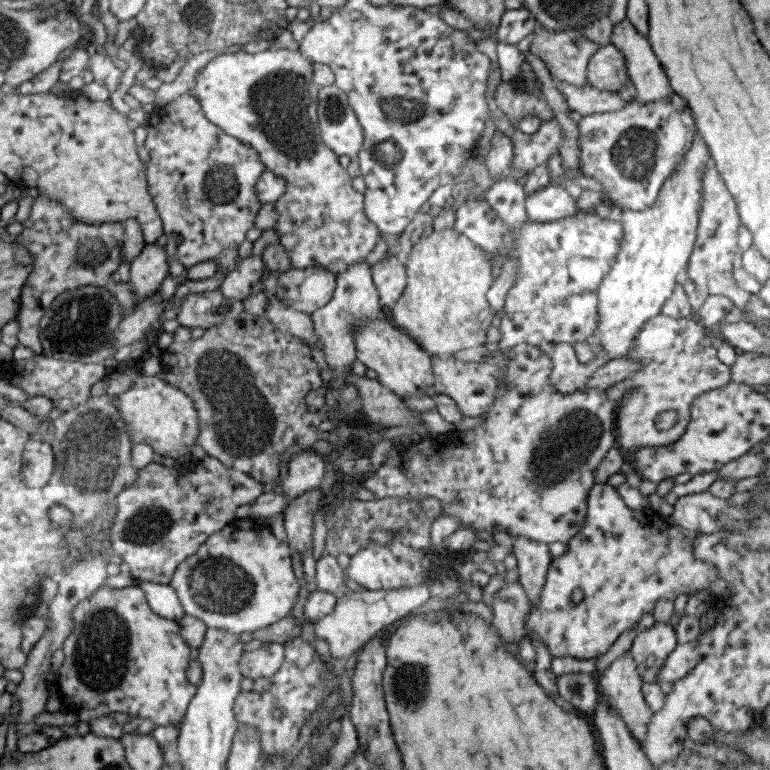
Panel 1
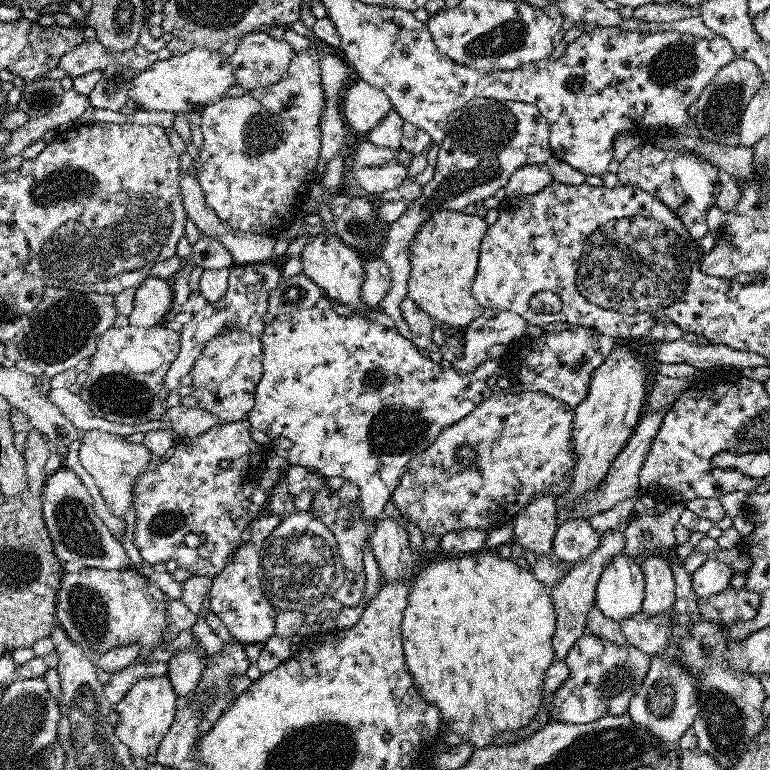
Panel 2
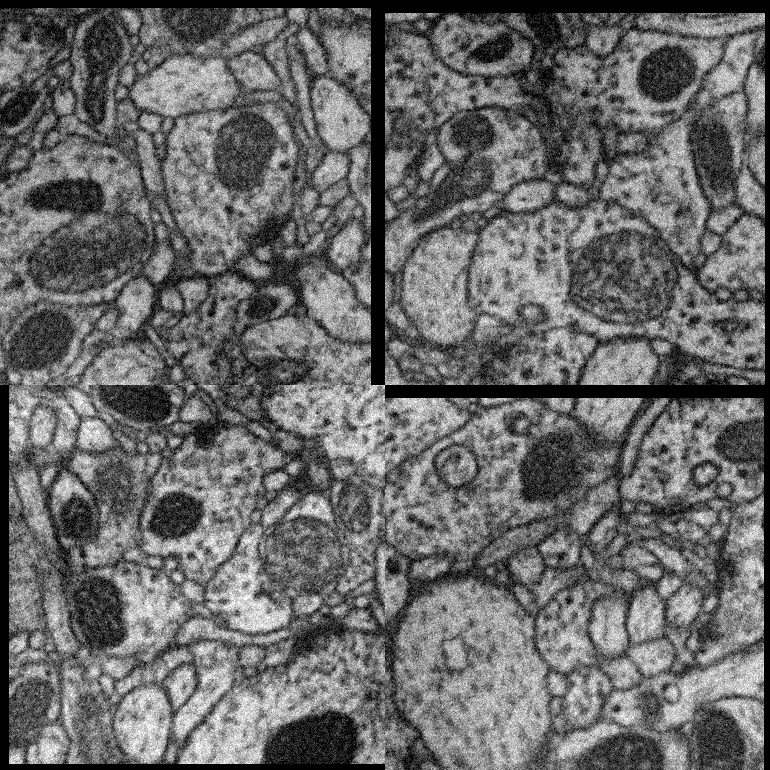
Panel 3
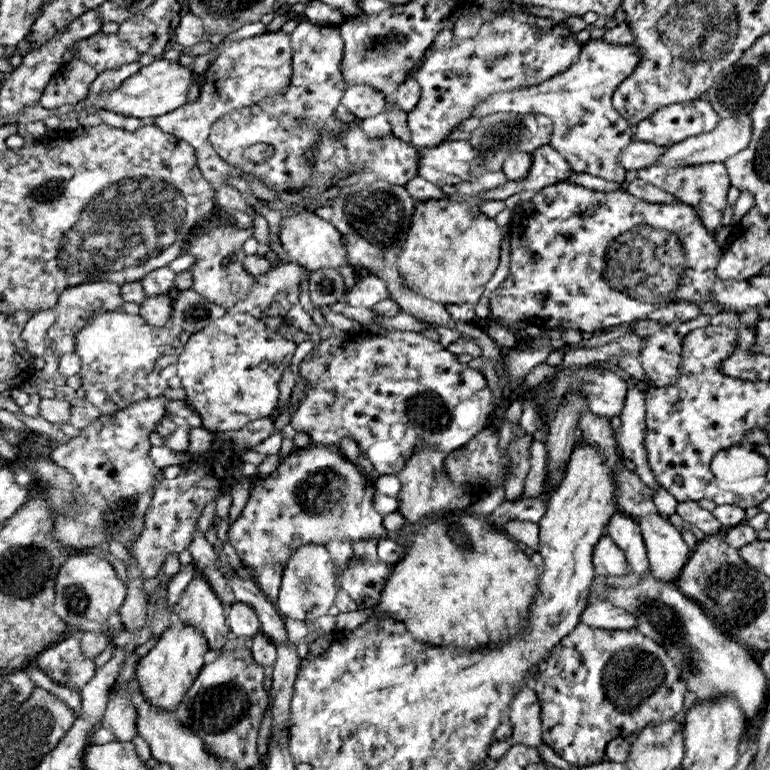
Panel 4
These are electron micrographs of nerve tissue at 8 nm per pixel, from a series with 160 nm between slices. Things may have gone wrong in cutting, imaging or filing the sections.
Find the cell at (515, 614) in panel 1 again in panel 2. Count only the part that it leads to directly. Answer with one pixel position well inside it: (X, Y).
(534, 527)

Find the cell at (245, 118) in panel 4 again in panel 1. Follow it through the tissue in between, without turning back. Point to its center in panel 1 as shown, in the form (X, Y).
(204, 182)

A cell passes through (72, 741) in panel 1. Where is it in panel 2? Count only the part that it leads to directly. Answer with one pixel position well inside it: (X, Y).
(147, 713)

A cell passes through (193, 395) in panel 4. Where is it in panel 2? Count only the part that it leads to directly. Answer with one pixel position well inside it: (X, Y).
(226, 377)

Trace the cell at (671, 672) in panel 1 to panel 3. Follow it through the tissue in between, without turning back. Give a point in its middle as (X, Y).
(655, 658)

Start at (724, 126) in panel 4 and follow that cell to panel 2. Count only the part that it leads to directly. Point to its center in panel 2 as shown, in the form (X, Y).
(758, 123)

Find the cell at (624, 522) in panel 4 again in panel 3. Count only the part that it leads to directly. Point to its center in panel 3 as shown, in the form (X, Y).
(608, 630)

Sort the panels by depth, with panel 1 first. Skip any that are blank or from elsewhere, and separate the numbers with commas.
1, 3, 2, 4

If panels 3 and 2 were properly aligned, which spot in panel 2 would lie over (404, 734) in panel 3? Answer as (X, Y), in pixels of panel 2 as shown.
(410, 722)

